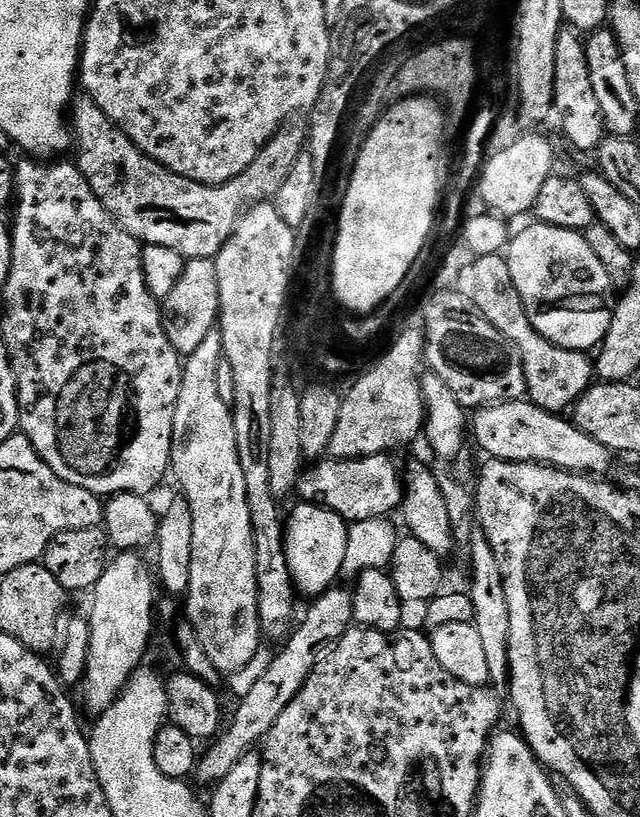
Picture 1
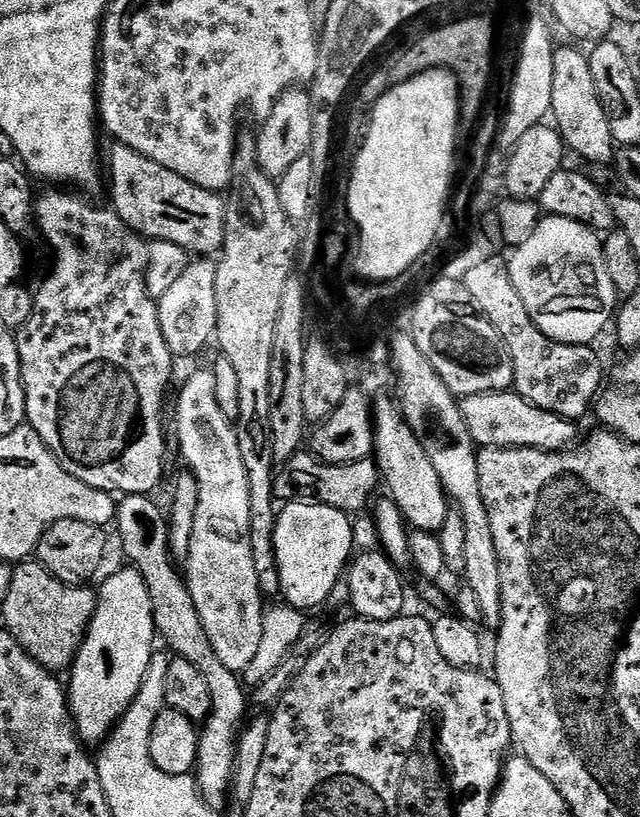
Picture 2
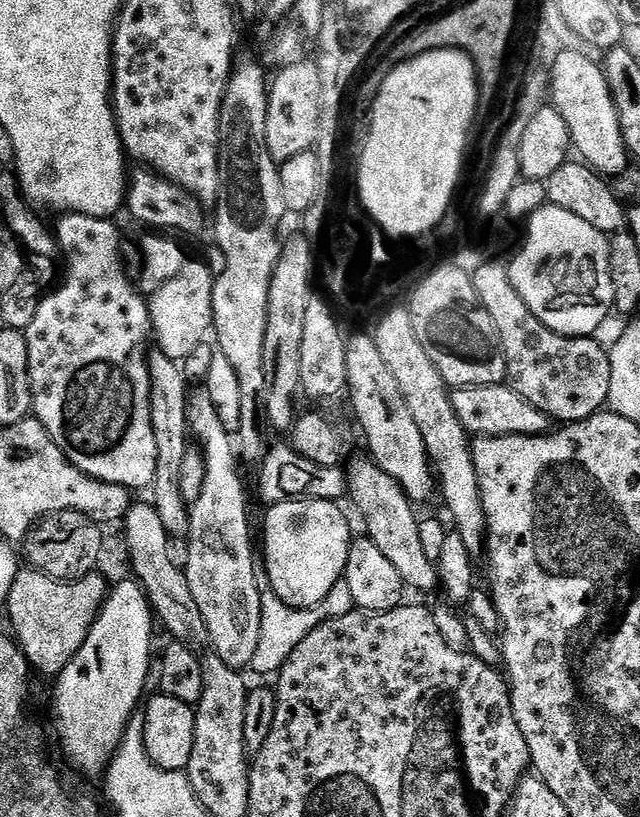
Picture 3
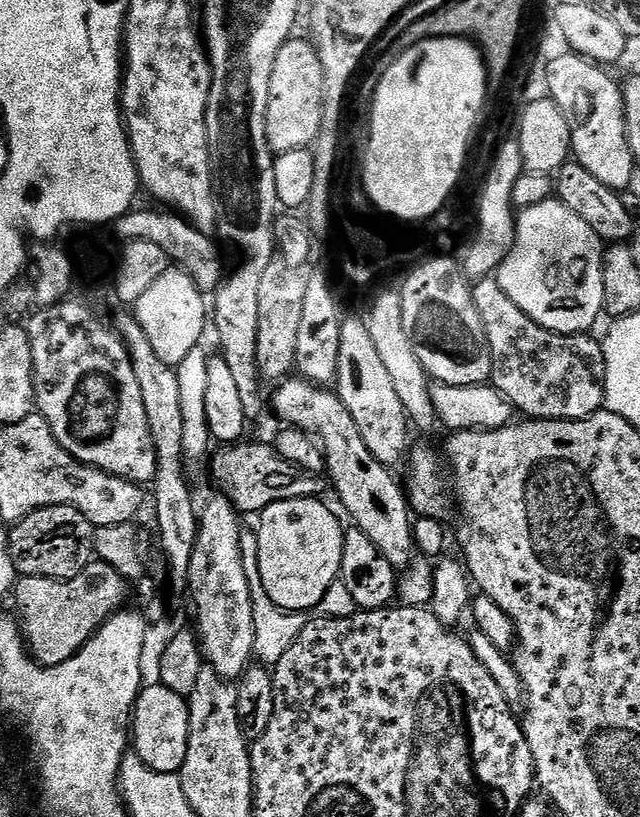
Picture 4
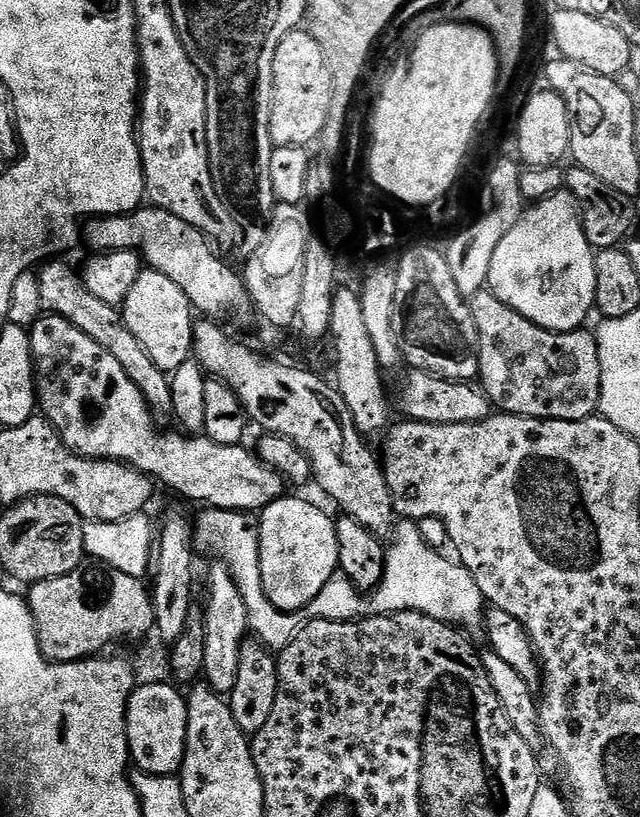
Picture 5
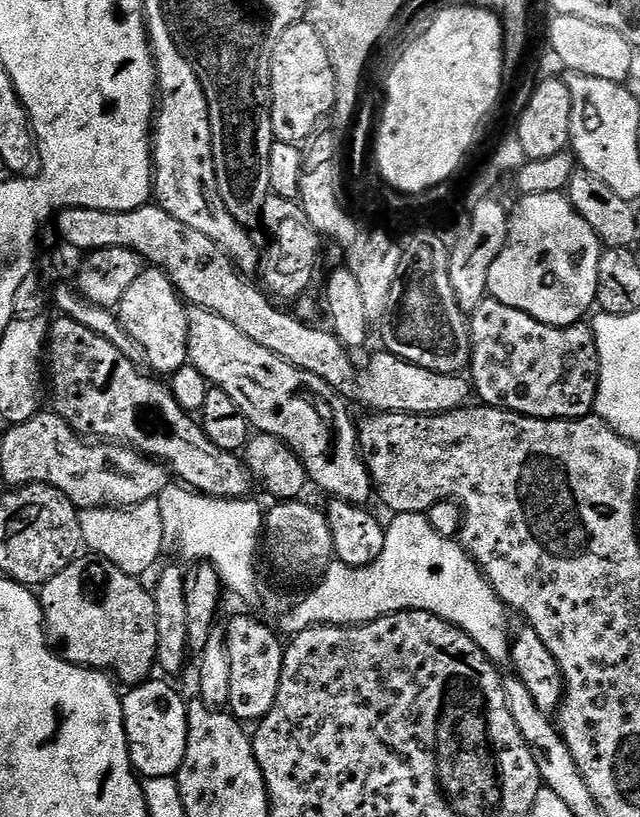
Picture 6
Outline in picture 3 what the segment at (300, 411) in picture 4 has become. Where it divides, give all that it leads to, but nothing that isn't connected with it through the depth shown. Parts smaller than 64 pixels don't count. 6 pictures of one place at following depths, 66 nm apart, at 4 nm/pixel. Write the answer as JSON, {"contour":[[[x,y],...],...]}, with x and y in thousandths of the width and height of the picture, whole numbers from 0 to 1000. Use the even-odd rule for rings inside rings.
{"contour":[[[578,561],[569,563],[556,563],[550,569],[545,567],[541,573],[544,584],[542,606],[550,607],[550,617],[563,625],[563,632],[569,635],[572,645],[572,655],[581,660],[584,668],[591,668],[591,673],[597,673],[597,678],[620,695],[622,703],[628,707],[633,721],[650,725],[675,725],[684,720],[684,695],[672,684],[666,683],[666,678],[659,674],[656,659],[656,636],[650,632],[652,623],[647,621],[638,607],[625,599],[622,592],[616,590],[606,580],[597,576]]]}

